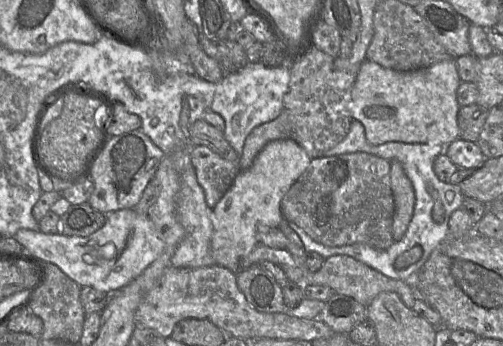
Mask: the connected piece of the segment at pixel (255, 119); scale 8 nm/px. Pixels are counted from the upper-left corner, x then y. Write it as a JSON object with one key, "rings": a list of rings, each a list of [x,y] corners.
{"rings":[[[249,62],[242,69],[225,74],[216,84],[211,109],[224,119],[224,137],[239,157],[251,131],[261,124],[274,120],[283,111],[283,97],[288,91],[289,81],[290,67],[284,63],[278,67],[266,67],[261,62]]]}

